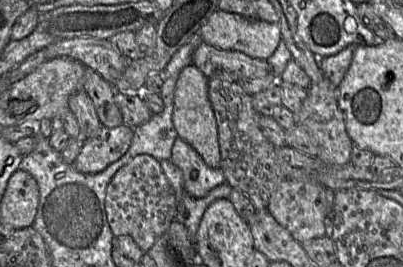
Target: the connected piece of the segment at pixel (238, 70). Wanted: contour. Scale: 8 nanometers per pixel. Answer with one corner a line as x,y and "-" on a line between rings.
205,42
194,51
192,64
207,78
217,76
236,82
271,72
266,59
253,58
236,50
223,50

